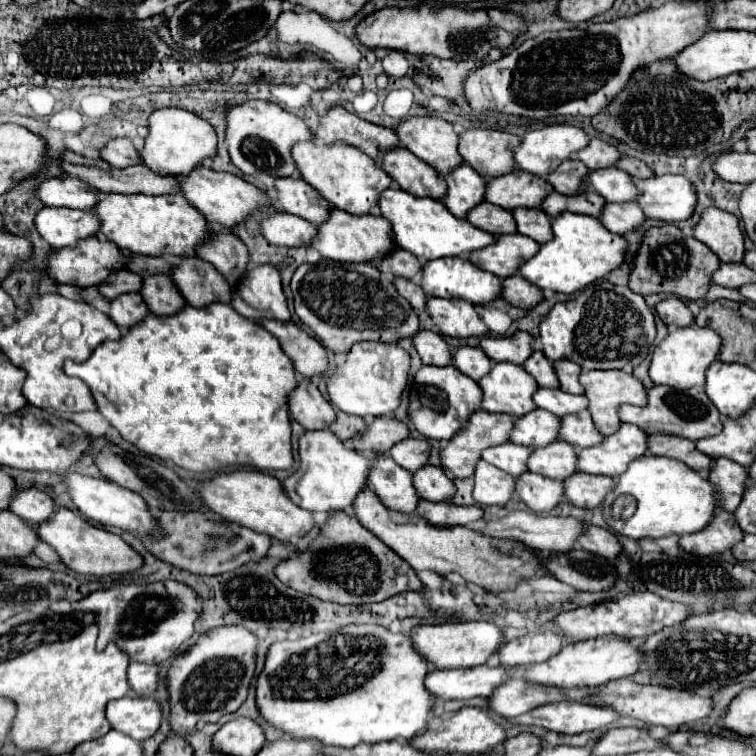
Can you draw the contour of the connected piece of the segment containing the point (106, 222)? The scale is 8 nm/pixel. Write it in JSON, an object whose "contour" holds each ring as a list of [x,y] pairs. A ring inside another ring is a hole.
{"contour":[[[105,193],[93,207],[93,213],[99,219],[99,229],[105,239],[115,243],[119,249],[139,253],[139,255],[195,255],[195,247],[201,245],[207,237],[205,217],[197,213],[181,195],[123,195],[123,193]]]}

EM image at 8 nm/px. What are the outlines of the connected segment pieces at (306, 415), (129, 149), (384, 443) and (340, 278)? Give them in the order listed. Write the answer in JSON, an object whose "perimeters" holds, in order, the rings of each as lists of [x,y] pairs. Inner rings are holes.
{"perimeters":[[[[299,379],[297,389],[293,389],[287,397],[289,413],[295,421],[299,421],[305,429],[323,429],[335,421],[335,409],[311,379]]],[[[127,137],[111,139],[109,143],[105,143],[101,147],[99,153],[101,153],[101,159],[105,159],[109,165],[119,167],[119,169],[135,165],[135,163],[141,163],[137,149],[133,147],[133,143]]],[[[375,417],[361,435],[353,437],[351,443],[355,449],[371,453],[381,451],[387,453],[395,441],[403,441],[409,435],[409,427],[391,417]]],[[[323,259],[317,265],[301,265],[297,267],[291,279],[291,293],[295,303],[297,317],[311,327],[315,337],[321,345],[333,353],[347,353],[353,343],[357,341],[381,341],[381,343],[395,343],[397,339],[411,337],[419,331],[417,315],[413,313],[411,305],[395,291],[391,279],[369,263],[339,263],[331,259]]]]}

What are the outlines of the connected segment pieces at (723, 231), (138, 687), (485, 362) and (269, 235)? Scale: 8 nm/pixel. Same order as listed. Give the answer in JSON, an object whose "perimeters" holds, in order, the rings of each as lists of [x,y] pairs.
{"perimeters":[[[[707,207],[701,213],[693,237],[705,243],[723,263],[739,263],[745,253],[737,217],[717,207]]],[[[131,663],[127,679],[133,689],[133,695],[149,697],[159,685],[159,667],[149,663]]],[[[467,345],[457,347],[451,363],[453,363],[453,367],[457,367],[461,373],[465,373],[467,377],[471,377],[475,381],[477,381],[477,377],[483,377],[485,373],[489,373],[489,369],[491,369],[489,357],[485,357],[485,353],[481,353],[479,347],[467,347]]],[[[281,211],[265,215],[259,227],[261,235],[271,245],[283,245],[283,247],[301,247],[301,245],[307,247],[309,241],[313,239],[313,233],[317,233],[315,225],[311,225],[309,221]]]]}

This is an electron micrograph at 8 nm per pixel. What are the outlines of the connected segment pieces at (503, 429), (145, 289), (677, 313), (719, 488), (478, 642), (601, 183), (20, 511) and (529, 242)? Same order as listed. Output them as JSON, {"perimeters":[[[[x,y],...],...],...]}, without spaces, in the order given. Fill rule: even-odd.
{"perimeters":[[[[475,411],[473,417],[469,417],[467,425],[461,427],[453,439],[449,439],[449,443],[441,449],[439,459],[441,459],[441,467],[445,471],[449,471],[449,475],[455,475],[457,479],[463,477],[471,477],[473,469],[475,469],[475,461],[481,459],[481,451],[491,447],[491,445],[501,445],[509,439],[509,429],[513,427],[513,419],[509,415],[497,415],[497,413],[487,413],[487,411]]],[[[163,273],[145,277],[139,293],[147,303],[149,311],[155,315],[173,315],[185,305],[185,299],[173,285],[171,277]]],[[[667,297],[655,305],[657,315],[667,327],[685,327],[693,323],[693,315],[679,297]]],[[[721,457],[713,461],[707,473],[707,481],[715,487],[713,495],[717,499],[717,505],[725,511],[733,511],[739,505],[741,495],[745,491],[747,471],[735,461]]],[[[451,621],[443,625],[421,625],[413,629],[413,645],[427,661],[437,669],[457,669],[457,667],[477,667],[485,665],[505,643],[505,631],[491,621]]],[[[617,167],[595,169],[587,175],[587,185],[593,187],[605,201],[635,201],[637,189],[633,185],[633,177]]],[[[37,487],[17,491],[9,501],[9,511],[19,515],[27,523],[41,523],[45,517],[51,517],[55,503],[49,495]]],[[[511,233],[511,235],[499,235],[495,237],[495,243],[477,251],[469,253],[469,261],[477,265],[483,271],[489,271],[497,277],[509,277],[517,273],[517,265],[521,263],[521,257],[531,257],[537,253],[537,245],[533,239]]]]}

